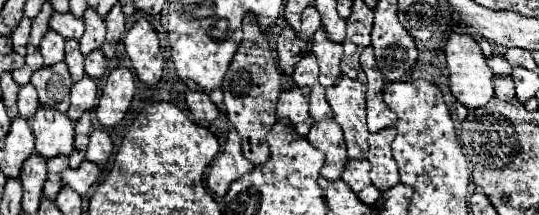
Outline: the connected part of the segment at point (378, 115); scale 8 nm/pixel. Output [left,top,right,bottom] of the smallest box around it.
[360,47,396,133]

